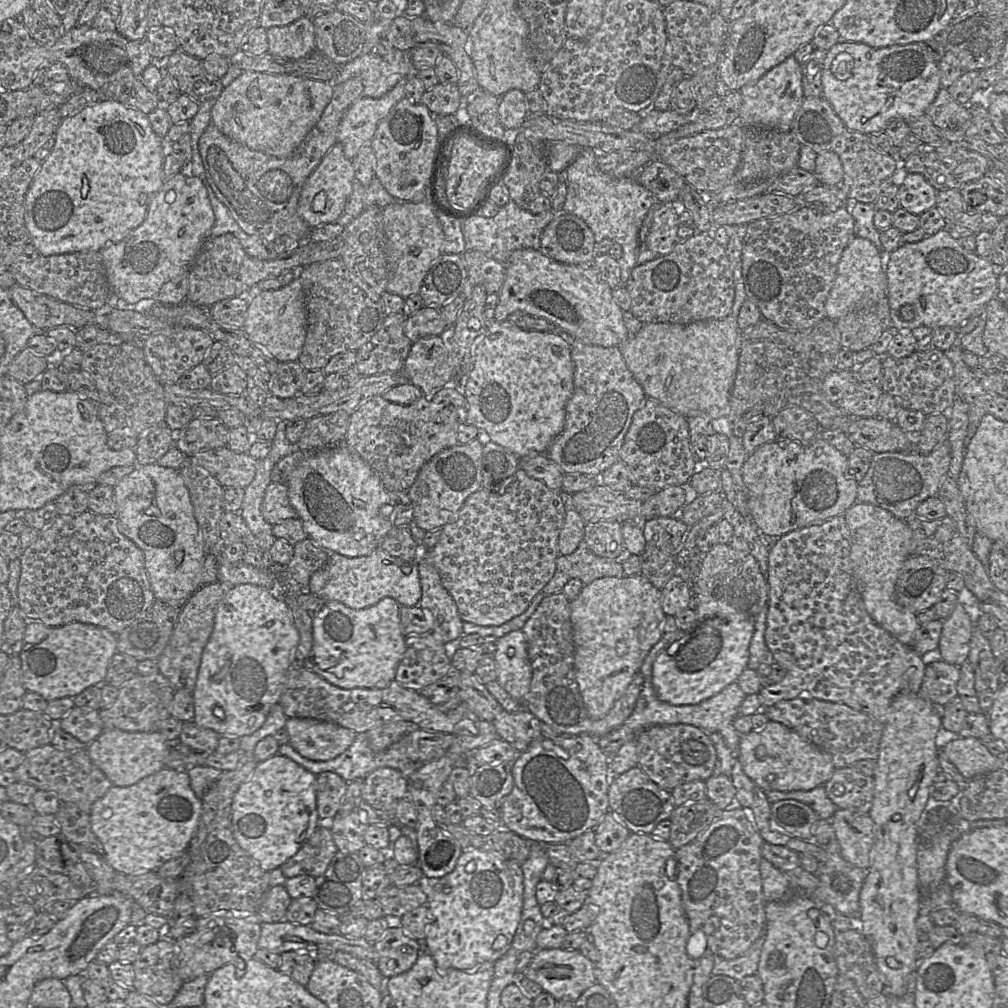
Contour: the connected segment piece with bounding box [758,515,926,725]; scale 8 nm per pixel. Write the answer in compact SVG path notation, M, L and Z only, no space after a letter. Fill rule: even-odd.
M837 515L818 524L811 524L798 530L788 532L776 540L771 540L768 554L768 613L765 631L765 643L777 661L785 669L784 678L772 684L765 684L758 693L763 708L782 701L791 700L799 696L812 696L813 698L845 704L854 710L866 713L881 724L886 723L887 713L893 698L900 692L918 693L925 672L925 663L922 656L917 654L912 647L908 647L894 638L885 629L877 625L866 611L864 602L858 592L851 568L850 560L850 531L844 515Z

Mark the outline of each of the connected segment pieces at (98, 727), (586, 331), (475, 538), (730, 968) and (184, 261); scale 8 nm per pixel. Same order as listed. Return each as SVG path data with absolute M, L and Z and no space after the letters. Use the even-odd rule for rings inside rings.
M74 706L60 721L62 730L84 744L90 744L104 731L97 709Z
M535 249L514 251L506 265L506 278L498 295L494 320L501 322L515 311L545 319L569 339L613 347L629 338L623 312L612 297L612 289L592 265L570 265L552 260Z
M519 467L502 495L480 488L463 503L454 522L441 528L439 542L428 556L442 585L453 598L463 622L480 626L500 626L522 614L533 598L553 577L557 542L566 513L563 493L548 488L542 481L529 477Z
M764 934L758 937L743 955L732 960L714 955L712 975L726 975L739 982L746 976L757 974L763 943Z
M179 172L165 180L150 201L144 221L122 240L100 251L111 290L125 305L134 305L142 299L155 299L166 282L189 272L202 246L210 238L214 221L214 211L200 178Z

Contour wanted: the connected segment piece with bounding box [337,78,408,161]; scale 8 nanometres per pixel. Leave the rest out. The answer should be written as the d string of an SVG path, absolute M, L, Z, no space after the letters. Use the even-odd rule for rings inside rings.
M407 78L400 80L392 90L381 98L363 96L349 108L340 123L337 139L338 143L342 145L346 158L352 161L364 145L371 144L379 123L404 98L407 80Z

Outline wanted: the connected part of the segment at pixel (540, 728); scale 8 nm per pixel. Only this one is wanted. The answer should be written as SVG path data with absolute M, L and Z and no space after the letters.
M525 708L517 713L509 713L504 710L492 721L492 724L495 726L498 737L510 743L518 752L525 751L536 739L554 738L562 734L554 731Z

